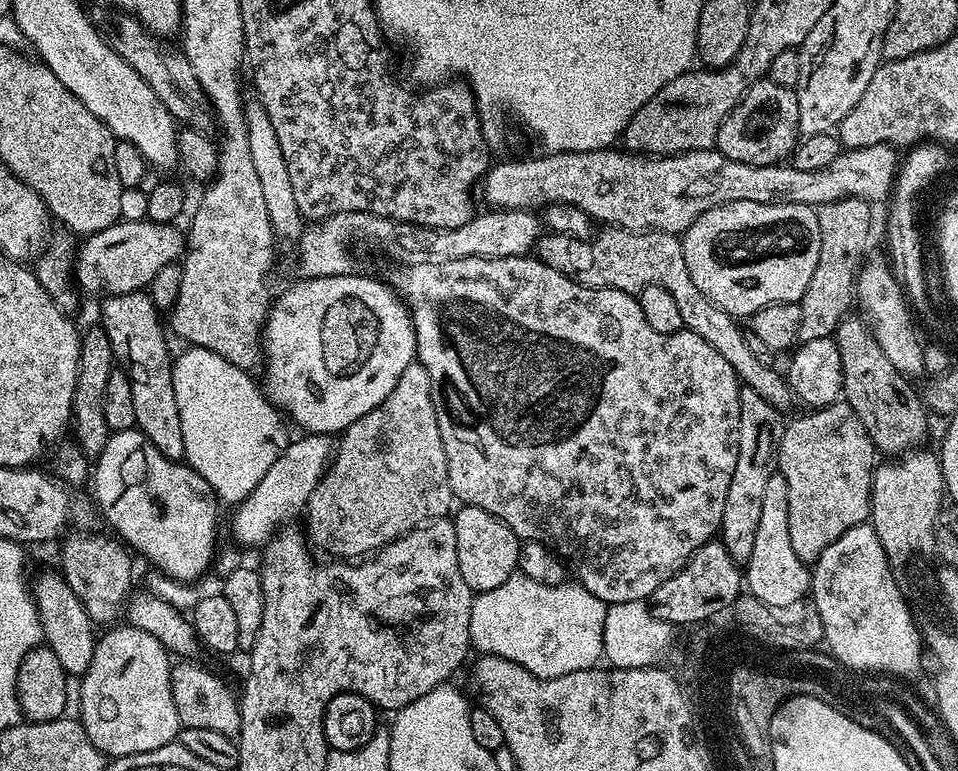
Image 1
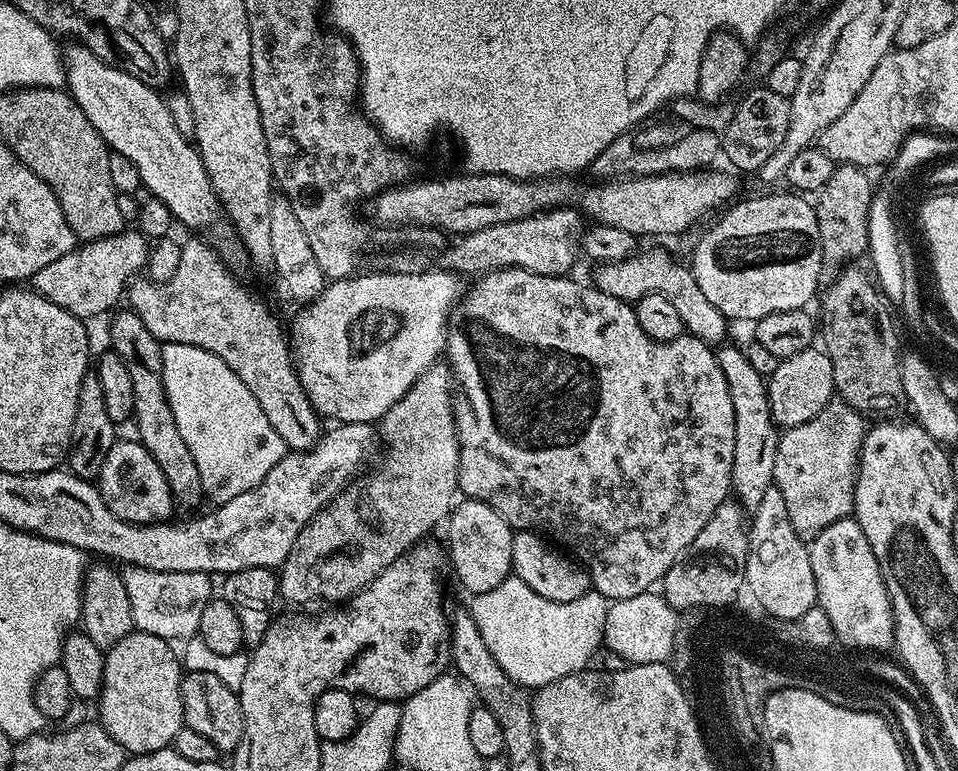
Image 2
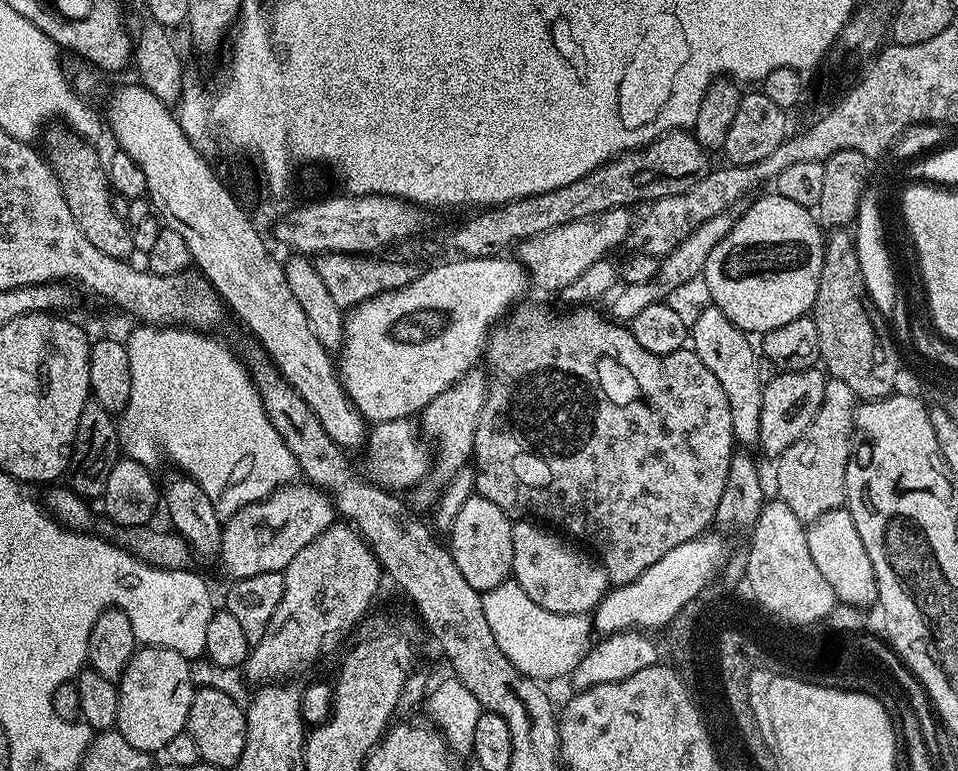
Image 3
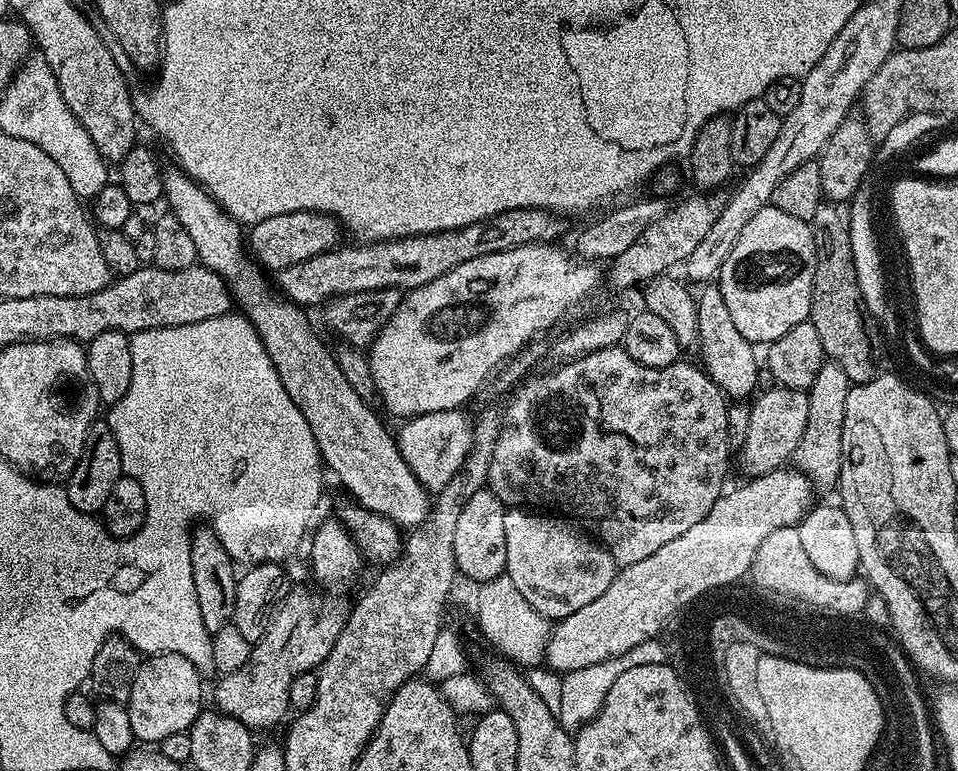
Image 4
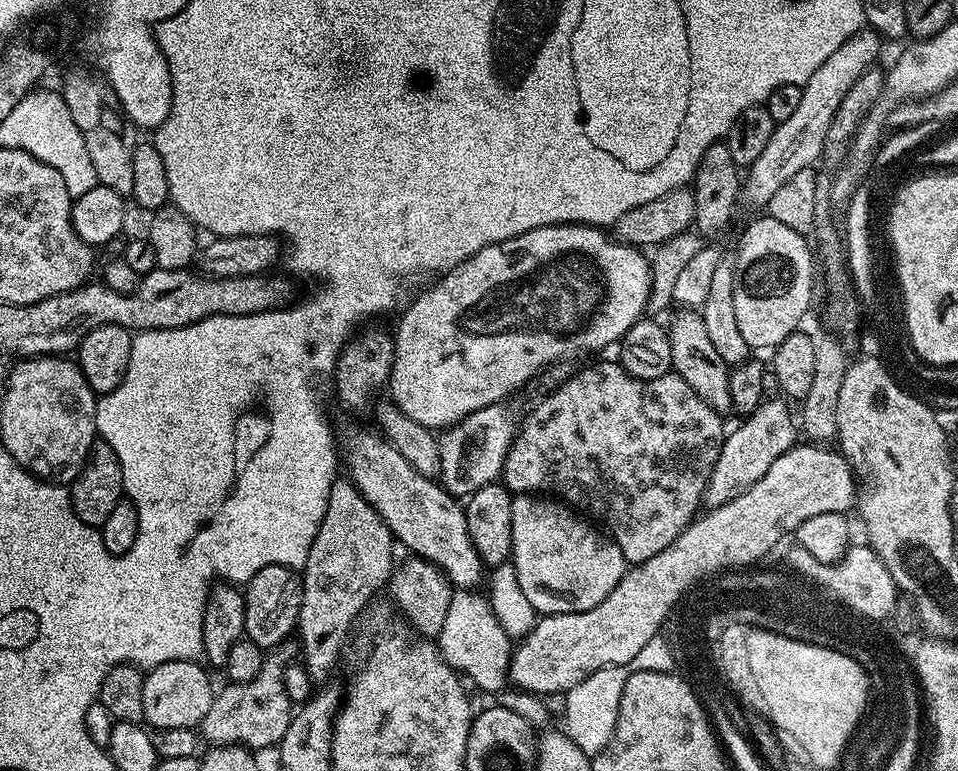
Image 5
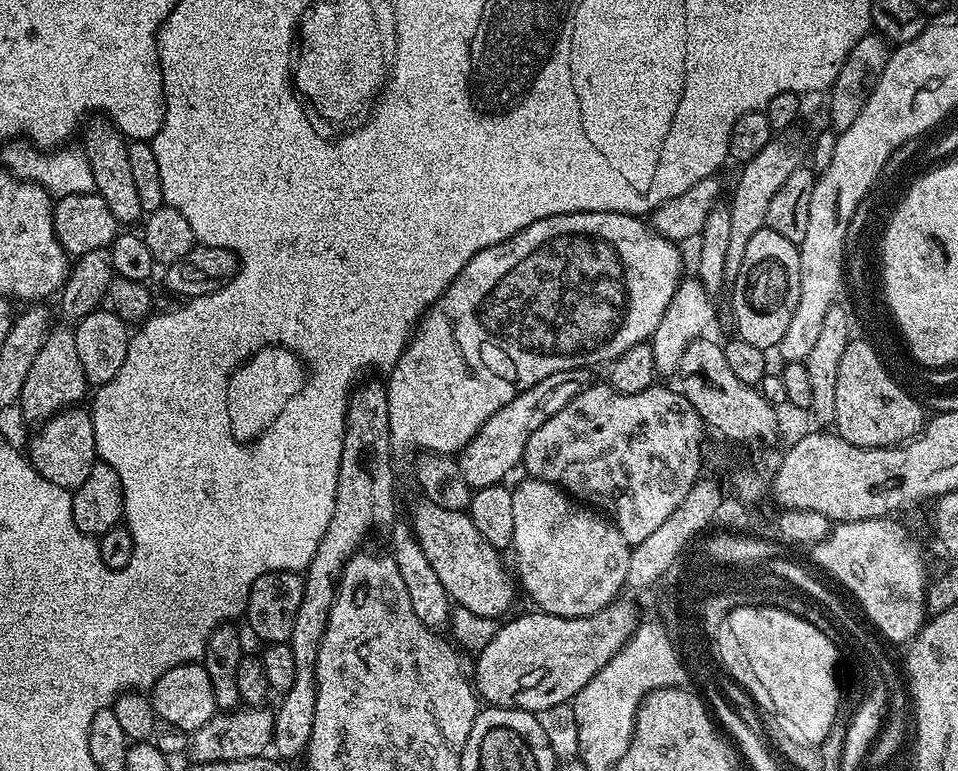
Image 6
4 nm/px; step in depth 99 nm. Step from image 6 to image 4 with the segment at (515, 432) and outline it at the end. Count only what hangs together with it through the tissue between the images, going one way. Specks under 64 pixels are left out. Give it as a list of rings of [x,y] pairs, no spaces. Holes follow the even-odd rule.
[[[451,408],[441,412],[414,416],[405,419],[401,423],[404,425],[401,426],[400,432],[397,431],[395,433],[396,445],[406,462],[406,466],[410,466],[410,470],[416,475],[418,482],[422,482],[422,486],[430,494],[442,491],[464,469],[464,464],[472,454],[472,428],[474,420],[472,416],[468,417],[466,413],[467,411]]]

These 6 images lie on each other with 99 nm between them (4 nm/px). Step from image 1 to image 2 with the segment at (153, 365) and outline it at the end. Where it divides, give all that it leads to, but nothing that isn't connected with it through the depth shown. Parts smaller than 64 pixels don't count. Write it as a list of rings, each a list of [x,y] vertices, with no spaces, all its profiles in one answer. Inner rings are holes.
[[[131,309],[117,311],[110,324],[110,348],[119,354],[126,370],[133,379],[134,406],[133,425],[136,424],[135,435],[143,444],[144,449],[158,462],[158,470],[166,478],[166,482],[172,491],[173,501],[184,508],[196,508],[200,503],[205,503],[202,477],[198,474],[198,462],[194,462],[194,454],[190,454],[190,446],[186,446],[182,434],[178,434],[178,428],[174,424],[173,411],[169,408],[168,399],[165,396],[164,383],[161,378],[161,350],[158,340],[146,330],[142,320]]]

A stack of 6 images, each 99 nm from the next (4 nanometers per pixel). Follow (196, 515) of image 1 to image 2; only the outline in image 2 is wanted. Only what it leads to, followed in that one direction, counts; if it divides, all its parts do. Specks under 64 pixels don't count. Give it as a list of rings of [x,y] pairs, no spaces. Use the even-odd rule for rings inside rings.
[[[136,438],[117,439],[112,445],[110,454],[106,454],[106,462],[102,462],[102,470],[98,477],[98,487],[106,506],[118,518],[131,524],[155,524],[169,519],[174,509],[172,491],[158,470],[158,462],[150,458],[143,444]]]

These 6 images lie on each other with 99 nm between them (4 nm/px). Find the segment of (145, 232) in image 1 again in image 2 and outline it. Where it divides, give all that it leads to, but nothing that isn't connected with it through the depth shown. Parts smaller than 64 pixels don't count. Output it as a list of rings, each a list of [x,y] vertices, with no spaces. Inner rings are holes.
[[[125,230],[101,240],[90,240],[62,254],[62,258],[50,262],[50,266],[42,266],[42,270],[32,276],[30,288],[54,302],[54,306],[62,306],[62,310],[88,322],[91,316],[111,313],[119,300],[121,303],[128,285],[145,271],[149,251],[150,242],[139,230]]]

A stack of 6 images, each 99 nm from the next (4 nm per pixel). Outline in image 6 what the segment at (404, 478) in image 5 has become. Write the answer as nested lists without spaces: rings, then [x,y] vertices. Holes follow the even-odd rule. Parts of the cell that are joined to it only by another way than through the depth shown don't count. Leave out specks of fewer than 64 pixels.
[[[423,498],[417,500],[410,517],[412,534],[422,546],[426,562],[430,562],[442,586],[446,586],[449,600],[482,616],[500,618],[503,612],[511,613],[516,592],[518,596],[517,585],[513,577],[512,580],[508,577],[509,569],[500,560],[498,549],[478,534],[478,526],[474,526],[467,511],[455,512]]]

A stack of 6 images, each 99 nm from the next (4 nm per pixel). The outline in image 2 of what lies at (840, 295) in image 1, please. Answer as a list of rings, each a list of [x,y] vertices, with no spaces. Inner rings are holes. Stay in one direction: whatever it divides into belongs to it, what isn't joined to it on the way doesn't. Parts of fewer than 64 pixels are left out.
[[[837,164],[830,182],[822,186],[815,197],[814,207],[818,218],[818,238],[822,242],[824,272],[836,274],[849,262],[856,262],[868,249],[868,215],[874,191],[874,182],[867,171],[853,164]]]

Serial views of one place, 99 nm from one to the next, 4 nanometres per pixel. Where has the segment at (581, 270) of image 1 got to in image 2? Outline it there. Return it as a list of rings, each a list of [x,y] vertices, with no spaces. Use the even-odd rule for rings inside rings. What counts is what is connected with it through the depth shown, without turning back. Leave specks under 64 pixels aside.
[[[652,248],[649,252],[637,251],[625,260],[619,260],[613,264],[601,264],[595,269],[596,280],[594,286],[599,292],[610,294],[619,300],[635,302],[641,300],[646,294],[660,292],[670,297],[670,302],[678,309],[678,318],[682,318],[685,333],[704,340],[710,346],[720,346],[725,343],[724,335],[730,327],[729,321],[698,290],[698,282],[694,278],[691,267],[687,263],[679,264],[668,252],[660,248]]]

